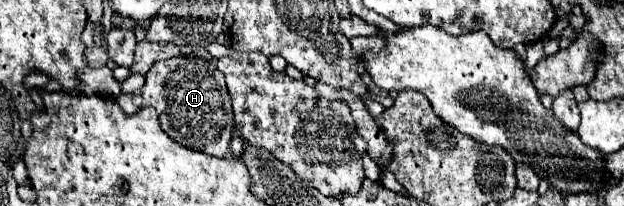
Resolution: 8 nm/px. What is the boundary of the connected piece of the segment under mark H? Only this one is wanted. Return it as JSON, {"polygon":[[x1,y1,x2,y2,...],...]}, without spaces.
{"polygon":[[194,54,154,62,140,90,140,108,144,106,156,108,162,130,178,144,204,152,208,156,228,154,234,132,234,114,224,74,216,68,214,62,208,62]]}

